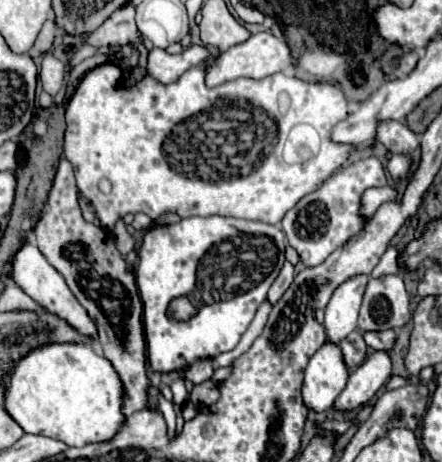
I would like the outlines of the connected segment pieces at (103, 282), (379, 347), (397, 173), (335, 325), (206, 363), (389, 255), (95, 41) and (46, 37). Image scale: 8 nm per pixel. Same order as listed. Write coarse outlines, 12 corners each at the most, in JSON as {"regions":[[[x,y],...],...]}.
{"regions":[[[59,163],[31,235],[95,323],[127,389],[149,401],[143,303],[125,255],[83,219]],[[395,331],[365,333],[365,343],[375,351],[391,351],[397,343]],[[391,155],[387,163],[391,179],[407,177],[411,155]],[[367,277],[335,289],[325,307],[325,343],[357,329]],[[211,359],[187,367],[185,377],[197,385],[213,373]],[[389,245],[380,262],[371,272],[378,278],[399,274],[398,251]],[[125,5],[85,43],[115,47],[139,43],[135,7]],[[53,21],[41,29],[35,45],[29,51],[31,57],[41,57],[51,49],[55,37]]]}

